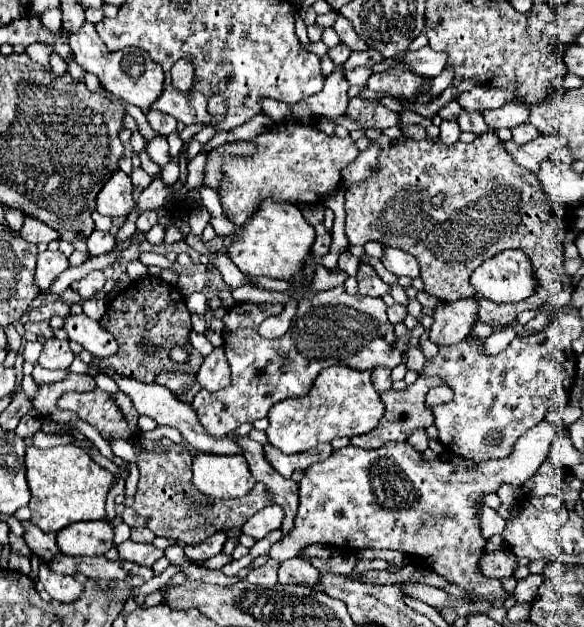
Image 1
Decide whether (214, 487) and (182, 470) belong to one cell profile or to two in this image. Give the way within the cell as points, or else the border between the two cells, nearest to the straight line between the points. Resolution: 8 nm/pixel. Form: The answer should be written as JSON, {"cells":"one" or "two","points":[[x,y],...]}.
{"cells":"two","points":[[194,454],[192,484],[202,494],[206,494],[210,498],[232,499],[245,496],[257,481]]}

